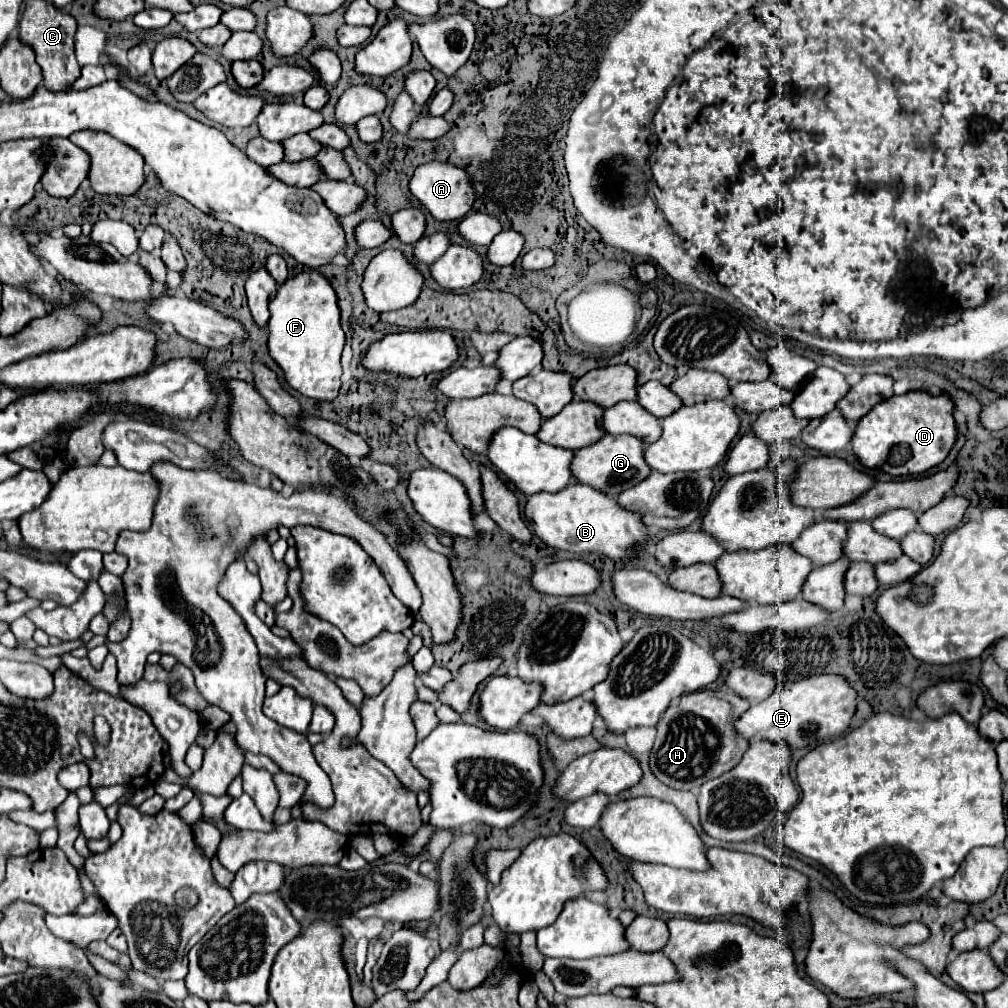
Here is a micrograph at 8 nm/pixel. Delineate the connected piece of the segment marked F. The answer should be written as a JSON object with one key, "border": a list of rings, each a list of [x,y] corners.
{"border":[[[266,267],[254,271],[246,281],[246,297],[254,321],[260,327],[268,323],[270,355],[284,369],[286,381],[292,385],[292,389],[320,401],[336,399],[340,391],[340,377],[342,377],[340,353],[344,347],[344,331],[340,325],[338,295],[332,283],[318,271],[302,271],[286,279],[278,287],[278,293],[276,287],[278,285],[274,277],[266,271]]]}

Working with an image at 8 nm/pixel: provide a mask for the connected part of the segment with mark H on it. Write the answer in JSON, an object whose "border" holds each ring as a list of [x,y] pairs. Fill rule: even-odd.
{"border":[[[696,691],[696,693],[688,693],[682,695],[678,699],[678,703],[670,705],[666,709],[666,713],[662,715],[660,723],[658,723],[658,735],[656,735],[656,743],[650,751],[650,769],[652,773],[664,781],[664,785],[672,787],[672,789],[682,789],[682,791],[694,791],[698,787],[702,787],[708,779],[720,777],[720,773],[730,771],[734,765],[738,765],[738,761],[742,759],[744,751],[748,749],[750,741],[746,737],[742,737],[734,723],[738,721],[738,717],[750,707],[750,701],[732,693],[732,691]]]}

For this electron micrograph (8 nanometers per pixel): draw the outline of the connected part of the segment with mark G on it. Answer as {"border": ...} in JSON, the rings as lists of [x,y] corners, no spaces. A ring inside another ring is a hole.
{"border":[[[604,435],[598,443],[574,451],[570,469],[580,483],[586,483],[610,497],[618,497],[622,491],[638,485],[652,471],[644,459],[642,439],[632,435]]]}

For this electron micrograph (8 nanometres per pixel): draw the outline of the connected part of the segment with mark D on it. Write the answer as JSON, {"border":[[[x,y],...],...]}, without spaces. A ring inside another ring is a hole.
{"border":[[[908,391],[878,403],[856,425],[852,447],[866,467],[882,469],[894,477],[924,473],[942,463],[958,439],[954,419],[954,401],[948,393],[932,395],[928,391]]]}

